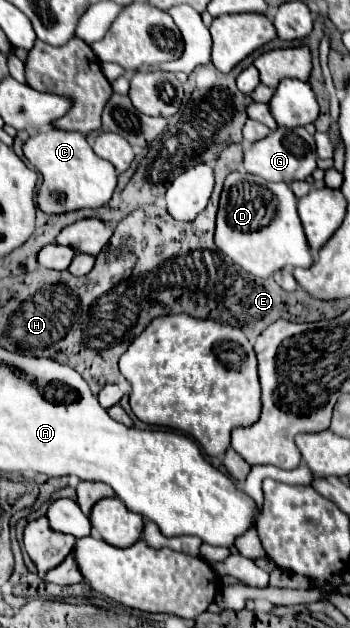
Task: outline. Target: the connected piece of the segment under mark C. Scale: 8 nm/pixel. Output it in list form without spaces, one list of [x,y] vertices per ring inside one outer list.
[[[52,128],[26,140],[24,156],[44,176],[38,190],[38,208],[48,214],[72,212],[78,208],[100,208],[104,206],[116,188],[116,170],[110,162],[98,158],[86,138],[78,132],[66,132]]]

